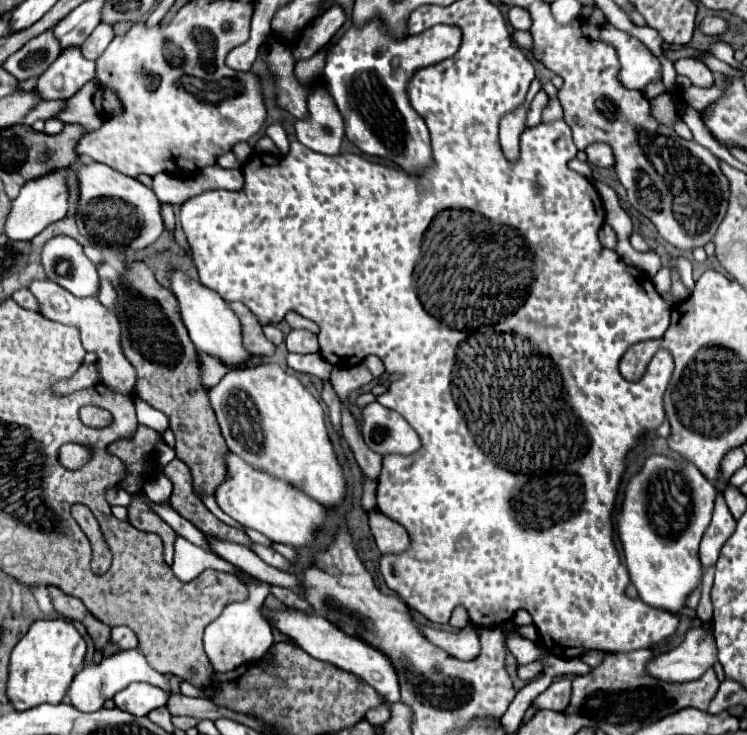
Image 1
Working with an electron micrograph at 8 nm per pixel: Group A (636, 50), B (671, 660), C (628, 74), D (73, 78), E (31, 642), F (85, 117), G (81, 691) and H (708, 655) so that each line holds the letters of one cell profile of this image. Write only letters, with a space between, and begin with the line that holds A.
A C
B H
D
E
F
G

